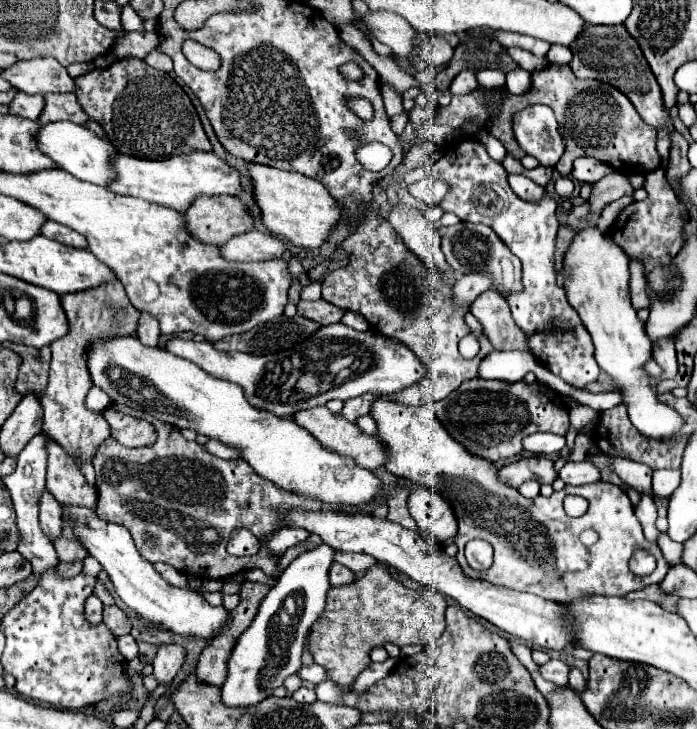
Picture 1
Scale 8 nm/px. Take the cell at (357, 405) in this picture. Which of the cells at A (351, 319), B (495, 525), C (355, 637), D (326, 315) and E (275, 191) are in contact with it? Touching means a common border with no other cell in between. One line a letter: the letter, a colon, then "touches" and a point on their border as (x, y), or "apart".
A: apart
B: touches (373, 404)
C: apart
D: apart
E: apart

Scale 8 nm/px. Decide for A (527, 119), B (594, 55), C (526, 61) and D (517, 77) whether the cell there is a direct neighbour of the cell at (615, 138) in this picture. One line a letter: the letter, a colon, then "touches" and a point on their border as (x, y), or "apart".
A: touches (555, 119)
B: touches (617, 89)
C: touches (541, 68)
D: touches (520, 94)

